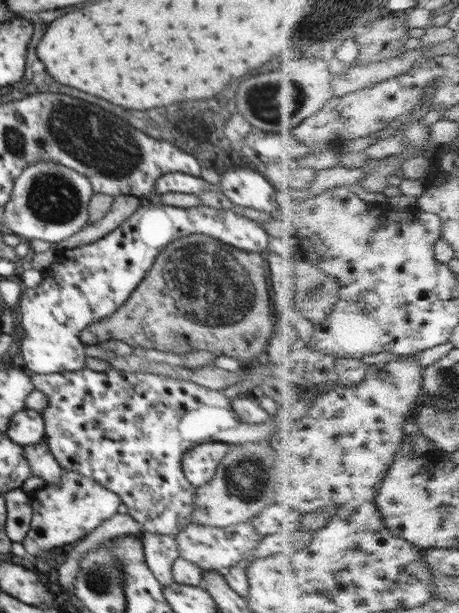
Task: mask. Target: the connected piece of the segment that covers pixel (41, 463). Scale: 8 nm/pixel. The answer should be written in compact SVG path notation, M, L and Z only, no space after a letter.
M47 442L23 448L30 466L30 476L39 476L47 484L58 484L62 478L62 468L52 457Z

